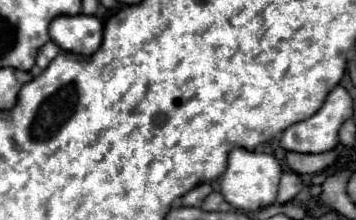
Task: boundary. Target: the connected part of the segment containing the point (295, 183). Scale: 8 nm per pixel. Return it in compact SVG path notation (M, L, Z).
M288 171L282 175L282 181L280 181L280 189L278 189L278 197L276 197L276 203L288 203L292 201L302 189L302 181L296 173Z

